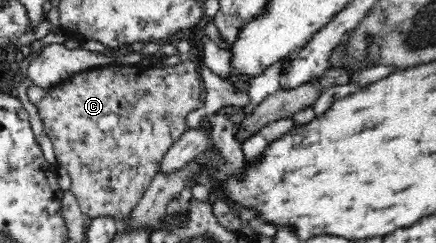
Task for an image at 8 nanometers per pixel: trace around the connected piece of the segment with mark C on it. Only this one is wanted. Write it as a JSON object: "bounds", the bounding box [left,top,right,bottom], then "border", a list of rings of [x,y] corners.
{"bounds":[35,58,202,224],"border":[[[187,58],[165,69],[120,63],[98,66],[49,88],[45,97],[35,104],[45,134],[55,148],[56,166],[69,174],[70,189],[85,216],[95,219],[110,215],[121,224],[138,205],[151,180],[158,174],[163,156],[187,130],[187,113],[201,107],[202,82],[197,66]]]}

